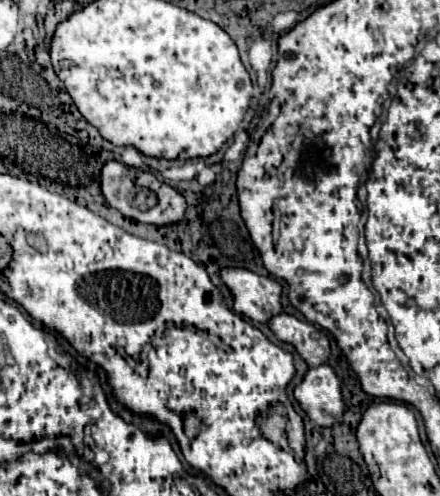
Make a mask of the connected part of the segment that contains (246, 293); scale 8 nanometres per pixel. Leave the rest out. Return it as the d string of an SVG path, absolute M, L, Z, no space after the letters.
M222 271L220 277L234 295L234 311L250 317L256 323L268 323L274 315L282 313L282 303L280 303L282 285L276 279L262 277L252 271Z

